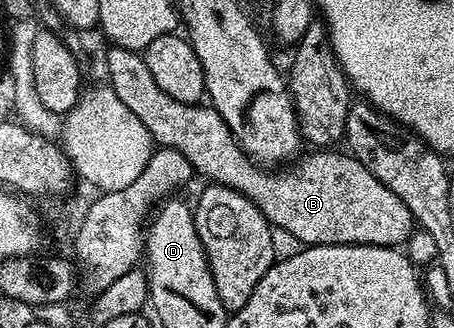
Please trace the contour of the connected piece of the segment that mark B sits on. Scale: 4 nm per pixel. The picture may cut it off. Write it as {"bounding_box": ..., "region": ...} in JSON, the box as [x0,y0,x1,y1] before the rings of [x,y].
{"bounding_box":[107,46,414,248],"region":[[[112,46],[109,51],[107,83],[122,100],[122,104],[126,104],[126,108],[130,108],[130,112],[134,112],[134,116],[138,116],[142,124],[146,124],[146,132],[150,132],[153,143],[182,152],[191,163],[193,171],[197,175],[205,174],[209,183],[242,192],[242,196],[251,200],[273,227],[281,226],[286,233],[293,234],[304,246],[351,244],[396,248],[407,243],[414,229],[414,219],[410,208],[397,194],[390,192],[390,188],[386,188],[382,180],[375,178],[366,166],[353,158],[351,153],[335,154],[337,152],[335,149],[320,148],[312,152],[316,154],[308,154],[304,159],[301,157],[284,168],[289,168],[289,170],[275,174],[272,171],[275,169],[265,168],[248,157],[248,153],[236,143],[236,137],[230,132],[226,120],[222,120],[220,113],[210,104],[189,104],[182,100],[174,100],[174,96],[166,96],[166,92],[162,92],[162,88],[158,88],[158,84],[154,81],[154,75],[144,62],[143,53],[128,50],[124,46]]]}

